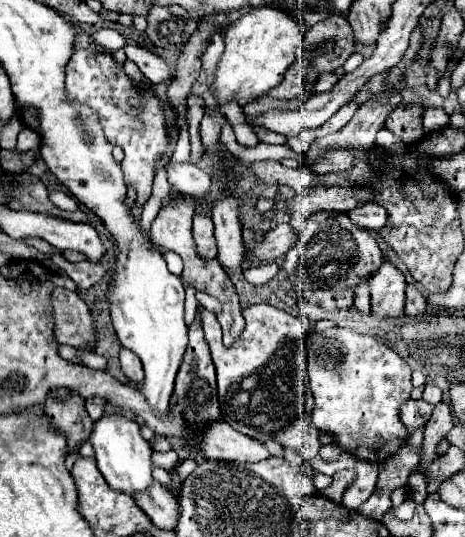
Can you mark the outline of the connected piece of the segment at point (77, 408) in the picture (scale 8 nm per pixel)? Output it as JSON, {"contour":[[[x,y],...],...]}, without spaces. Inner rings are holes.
{"contour":[[[52,391],[44,403],[44,411],[46,415],[54,421],[52,425],[62,431],[68,437],[68,451],[74,449],[74,445],[88,441],[94,421],[90,419],[90,415],[86,413],[82,395],[78,393],[70,393],[70,397],[66,399],[58,399]]]}

